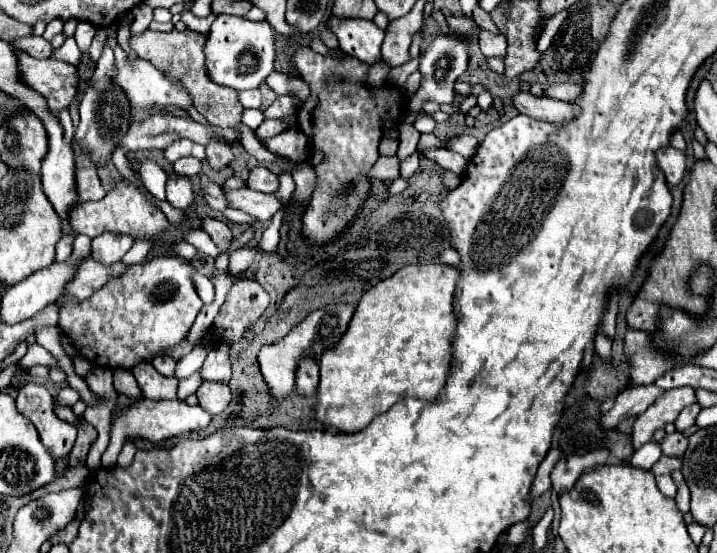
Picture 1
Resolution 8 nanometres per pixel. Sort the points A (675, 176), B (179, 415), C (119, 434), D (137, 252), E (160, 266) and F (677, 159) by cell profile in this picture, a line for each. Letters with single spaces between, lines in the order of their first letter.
A F
B C
D
E

